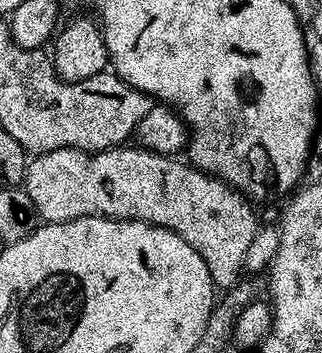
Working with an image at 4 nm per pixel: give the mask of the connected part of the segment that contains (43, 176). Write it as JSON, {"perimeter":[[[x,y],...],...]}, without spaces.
{"perimeter":[[[120,146],[92,153],[76,148],[38,153],[28,163],[25,187],[40,217],[52,224],[76,220],[82,216],[112,216],[115,220],[144,220],[165,230],[173,230],[173,234],[185,238],[185,242],[189,242],[189,246],[193,246],[193,250],[205,258],[209,274],[219,290],[240,283],[243,263],[255,244],[255,231],[259,228],[255,212],[240,189],[192,168],[190,163],[182,159],[162,156],[138,146]]]}

